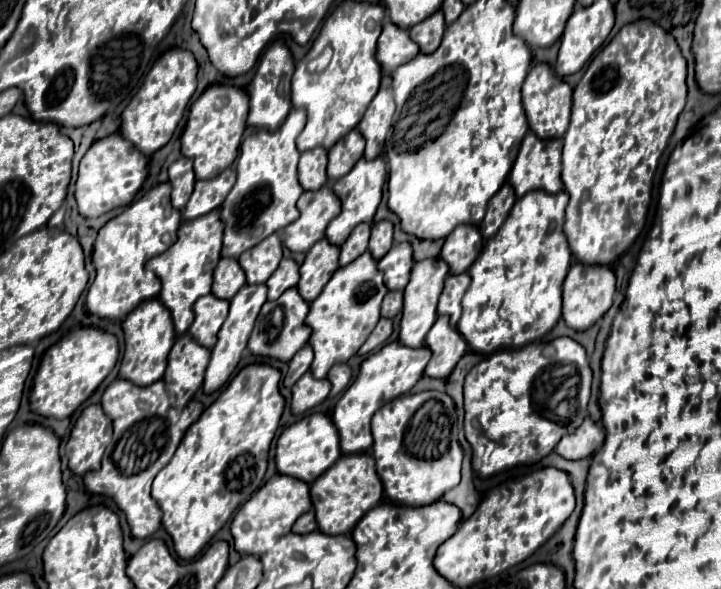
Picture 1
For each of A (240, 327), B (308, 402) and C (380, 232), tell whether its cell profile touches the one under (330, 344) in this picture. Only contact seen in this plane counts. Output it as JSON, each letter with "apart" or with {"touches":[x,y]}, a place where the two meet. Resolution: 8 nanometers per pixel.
{"A":"apart","B":{"touches":[315,376]},"C":{"touches":[372,255]}}

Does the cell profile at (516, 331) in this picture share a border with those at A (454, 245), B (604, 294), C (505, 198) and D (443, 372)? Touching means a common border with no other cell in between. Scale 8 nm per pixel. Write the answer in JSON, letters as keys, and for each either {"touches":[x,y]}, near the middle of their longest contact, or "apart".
{"A":{"touches":[476,257]},"B":{"touches":[561,289]},"C":{"touches":[505,219]},"D":{"touches":[463,337]}}

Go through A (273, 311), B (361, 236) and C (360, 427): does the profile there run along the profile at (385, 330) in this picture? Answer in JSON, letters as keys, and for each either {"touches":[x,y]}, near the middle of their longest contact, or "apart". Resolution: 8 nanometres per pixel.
{"A":"apart","B":"apart","C":{"touches":[372,351]}}

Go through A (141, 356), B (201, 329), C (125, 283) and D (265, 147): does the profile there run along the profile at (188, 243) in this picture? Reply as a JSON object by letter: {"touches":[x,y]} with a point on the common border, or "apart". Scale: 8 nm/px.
{"A":{"touches":[169,313]},"B":{"touches":[193,310]},"C":{"touches":[158,255]},"D":{"touches":[223,231]}}

